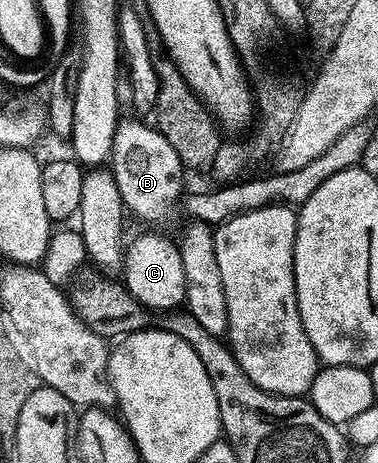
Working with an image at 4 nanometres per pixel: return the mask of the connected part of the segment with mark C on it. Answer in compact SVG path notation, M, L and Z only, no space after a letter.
M138 235L129 240L124 251L124 286L130 296L147 312L173 312L186 302L186 278L184 277L184 261L179 244L165 239L162 235Z

